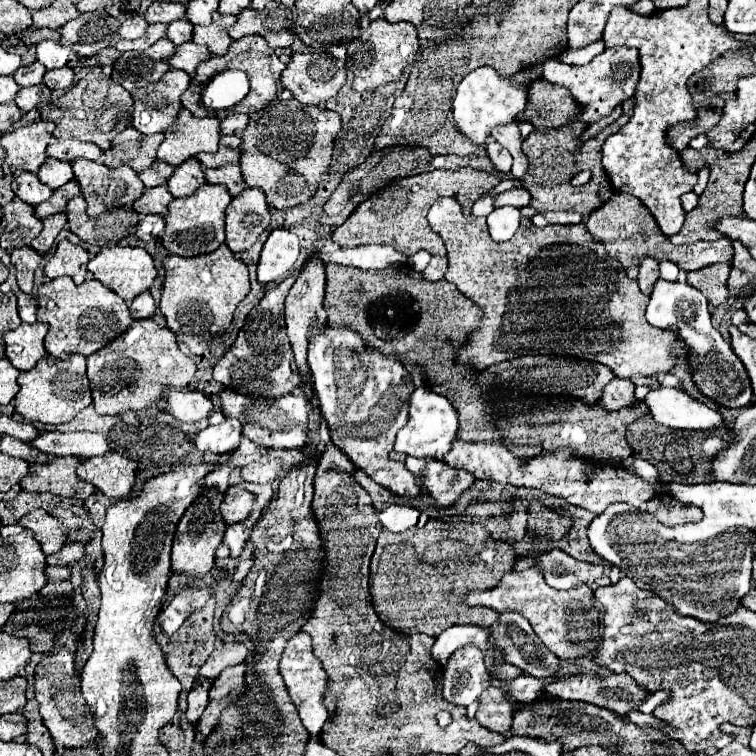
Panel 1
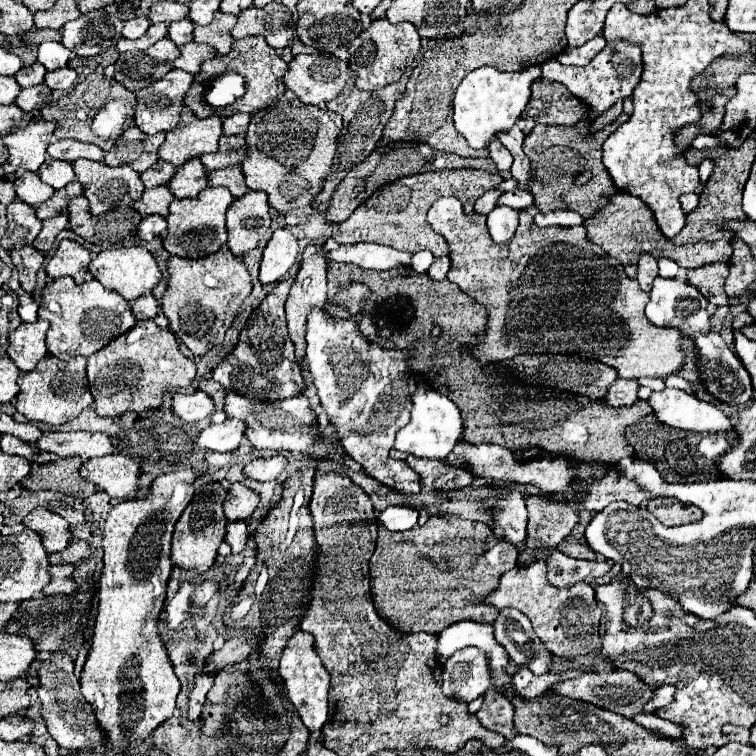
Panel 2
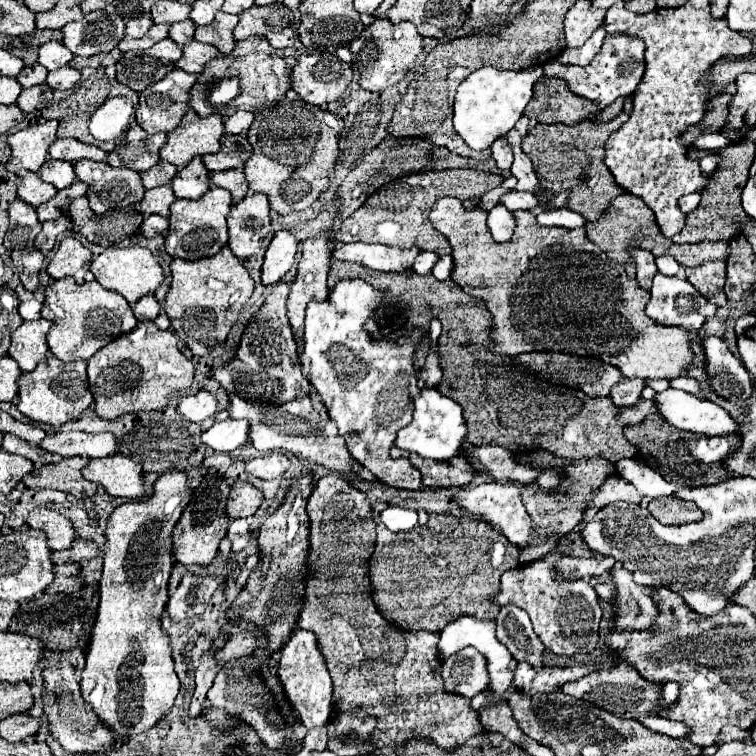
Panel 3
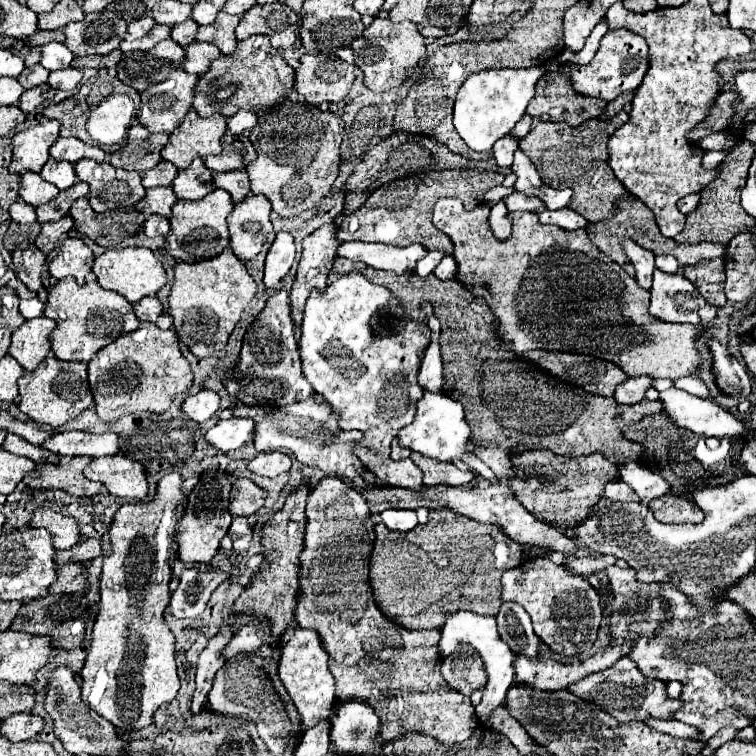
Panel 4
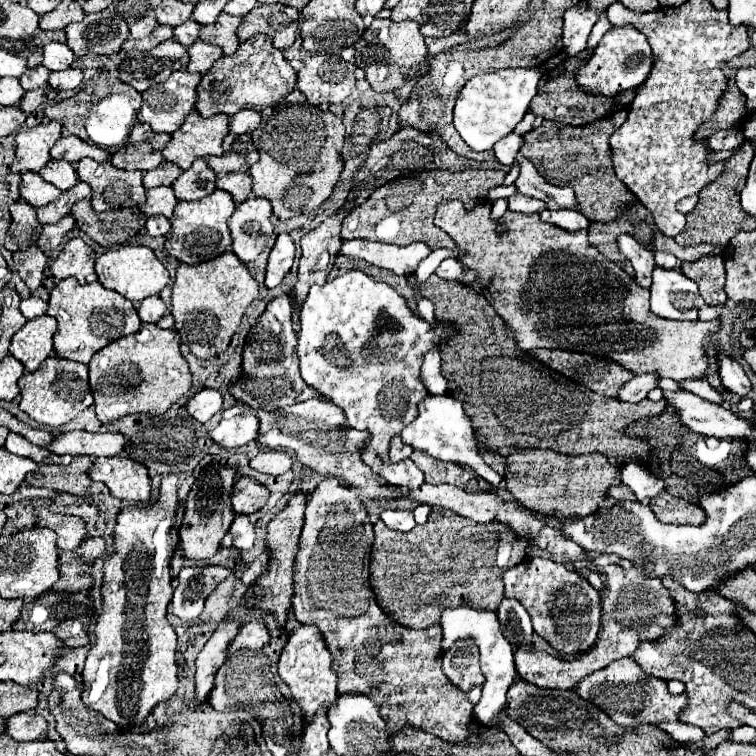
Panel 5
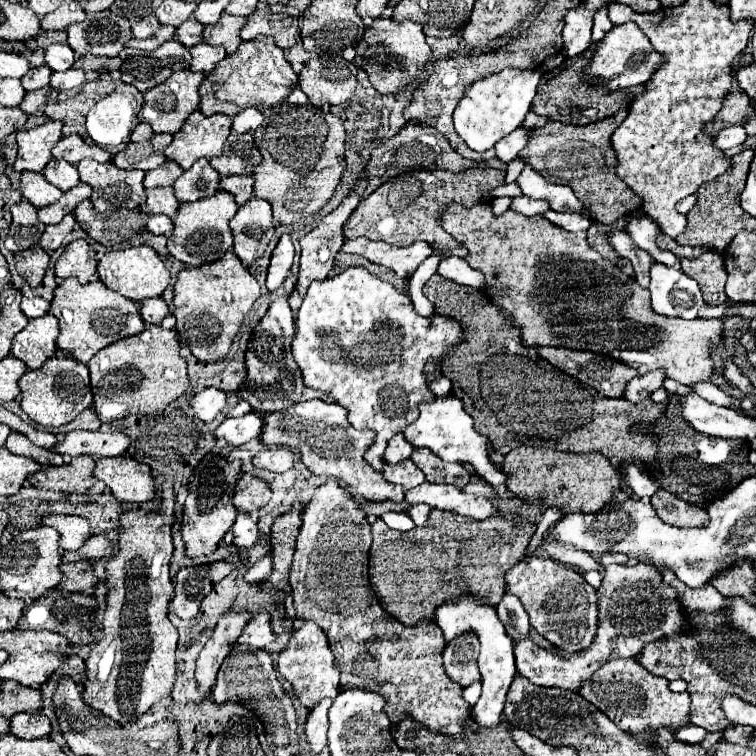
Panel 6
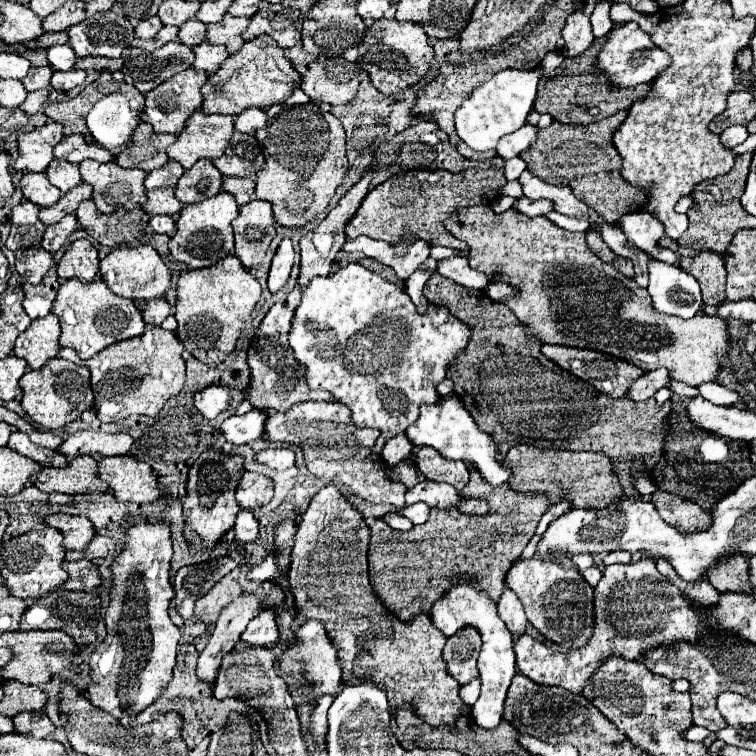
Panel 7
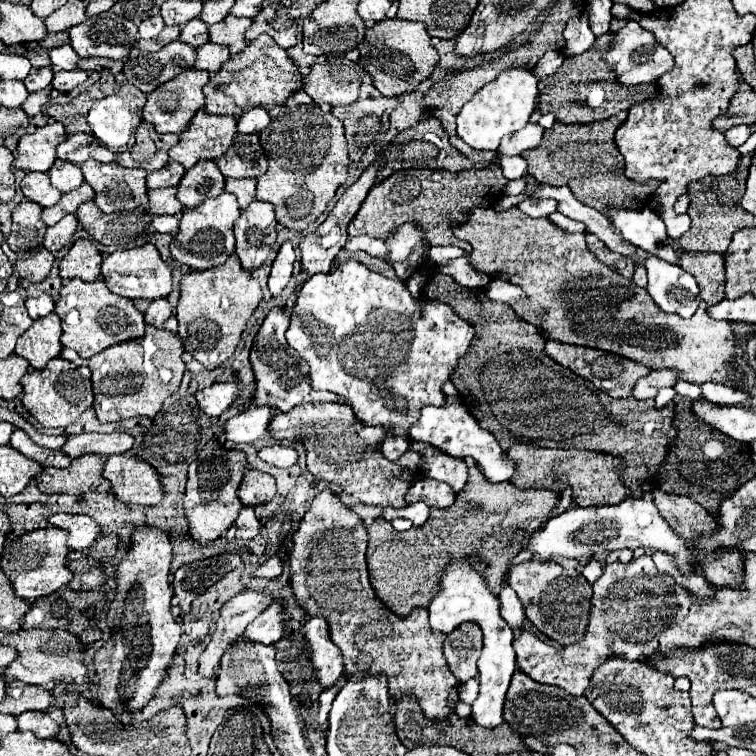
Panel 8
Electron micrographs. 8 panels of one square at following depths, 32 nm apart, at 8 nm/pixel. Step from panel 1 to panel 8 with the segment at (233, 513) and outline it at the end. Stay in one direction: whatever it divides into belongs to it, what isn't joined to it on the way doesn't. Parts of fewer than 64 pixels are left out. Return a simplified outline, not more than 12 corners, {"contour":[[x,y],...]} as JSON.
{"contour":[[246,470],[238,488],[242,506],[260,506],[274,498],[270,474]]}

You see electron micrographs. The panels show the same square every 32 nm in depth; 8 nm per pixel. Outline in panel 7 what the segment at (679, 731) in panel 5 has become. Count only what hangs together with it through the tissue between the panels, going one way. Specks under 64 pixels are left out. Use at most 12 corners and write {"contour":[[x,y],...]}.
{"contour":[[690,726],[682,736],[702,742],[710,732],[700,726]]}

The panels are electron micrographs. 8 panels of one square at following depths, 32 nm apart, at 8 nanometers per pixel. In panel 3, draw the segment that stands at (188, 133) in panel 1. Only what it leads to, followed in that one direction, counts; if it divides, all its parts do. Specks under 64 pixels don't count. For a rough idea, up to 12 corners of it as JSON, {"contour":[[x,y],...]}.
{"contour":[[186,110],[160,158],[184,168],[220,150],[224,120]]}

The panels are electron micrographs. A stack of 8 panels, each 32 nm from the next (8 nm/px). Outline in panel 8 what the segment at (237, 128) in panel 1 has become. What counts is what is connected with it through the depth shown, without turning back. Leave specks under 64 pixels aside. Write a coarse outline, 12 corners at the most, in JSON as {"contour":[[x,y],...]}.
{"contour":[[252,108],[236,120],[242,134],[262,132],[270,124],[264,108]]}

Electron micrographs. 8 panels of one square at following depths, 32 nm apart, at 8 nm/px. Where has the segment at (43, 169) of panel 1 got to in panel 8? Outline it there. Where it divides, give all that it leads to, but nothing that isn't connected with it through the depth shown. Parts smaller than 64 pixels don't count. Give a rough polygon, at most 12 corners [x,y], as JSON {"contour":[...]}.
{"contour":[[56,160],[48,170],[52,186],[70,192],[84,182],[80,166]]}

